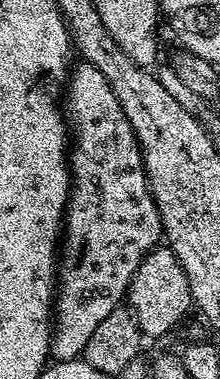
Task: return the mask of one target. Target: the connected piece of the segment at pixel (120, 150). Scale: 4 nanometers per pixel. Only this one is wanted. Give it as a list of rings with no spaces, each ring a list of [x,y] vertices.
[[[84,62],[78,65],[70,71],[63,96],[63,112],[71,125],[71,151],[67,156],[71,187],[63,221],[63,239],[59,244],[55,303],[51,313],[51,356],[54,361],[76,360],[84,353],[99,322],[122,307],[140,263],[163,240],[159,210],[149,189],[149,179],[145,177],[141,147],[131,130],[131,122],[127,122],[127,114],[123,114],[115,90],[111,90],[100,70]]]

